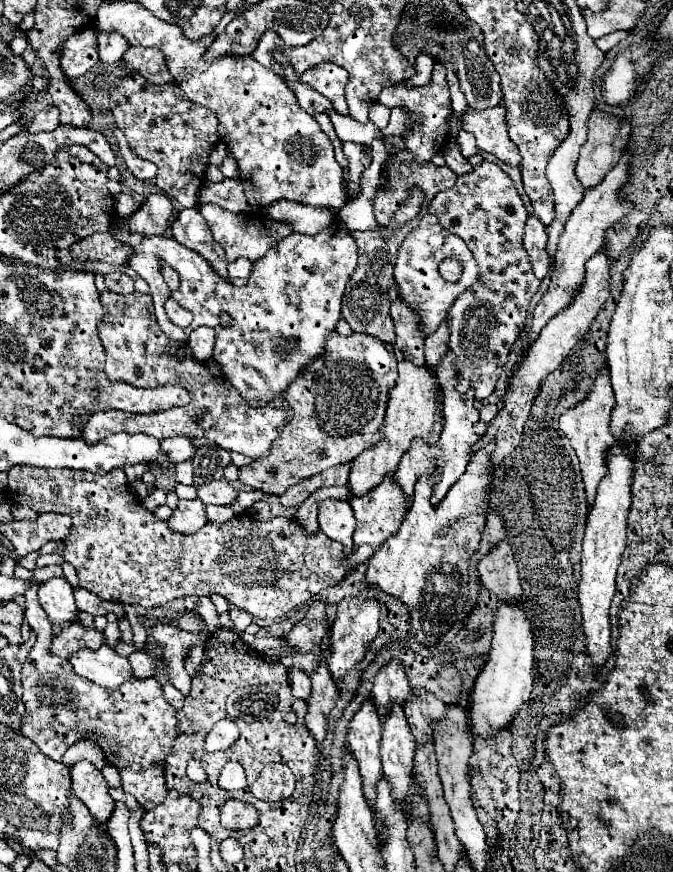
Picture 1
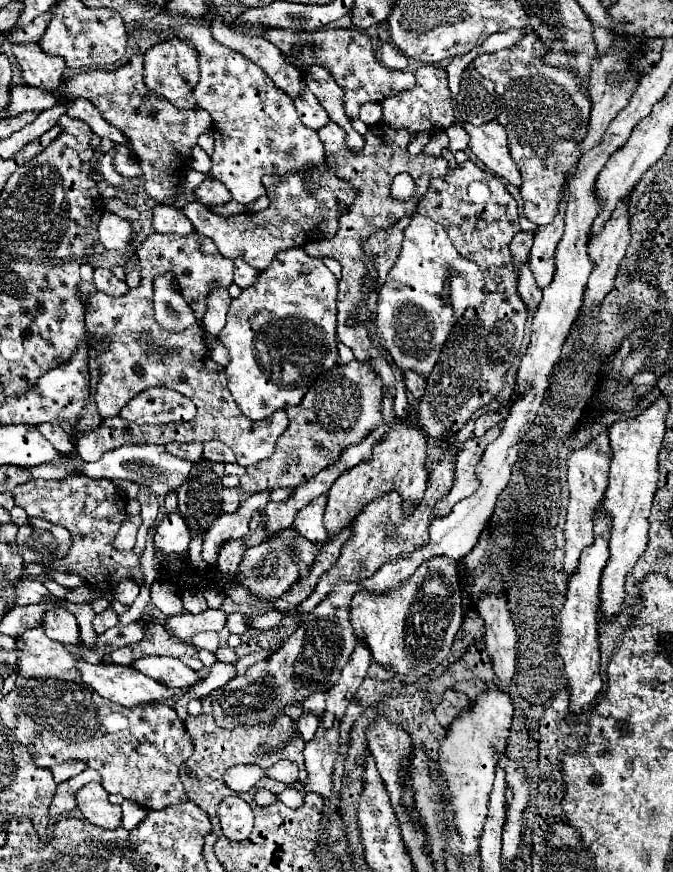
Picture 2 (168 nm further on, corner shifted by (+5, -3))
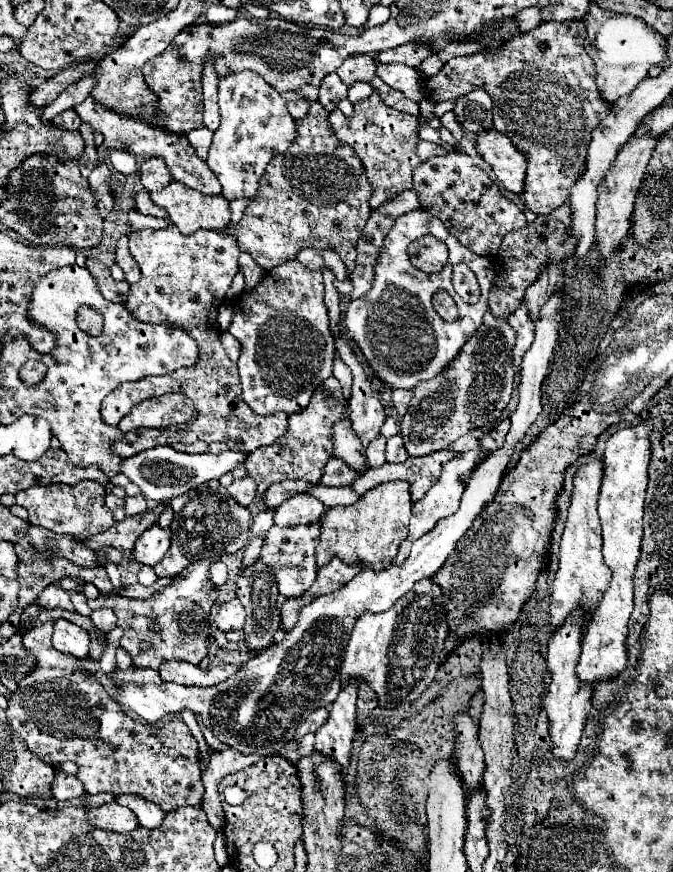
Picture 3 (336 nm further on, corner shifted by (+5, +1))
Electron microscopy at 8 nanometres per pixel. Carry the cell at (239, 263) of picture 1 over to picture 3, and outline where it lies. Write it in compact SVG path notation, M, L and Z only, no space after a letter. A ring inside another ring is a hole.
M241 252L239 268L245 274L245 290L253 290L263 280L263 276L265 276L265 270L247 252Z

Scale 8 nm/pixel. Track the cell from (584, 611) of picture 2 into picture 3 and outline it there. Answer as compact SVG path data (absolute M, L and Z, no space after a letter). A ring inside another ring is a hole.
M573 612L567 618L567 622L559 630L555 630L553 636L549 638L549 648L545 656L547 670L551 672L551 682L547 686L547 694L541 696L539 706L549 720L549 736L553 746L551 756L561 762L573 760L581 740L581 732L585 728L585 722L591 710L591 688L587 684L579 686L579 680L575 676L575 666L581 652L581 630L583 630L581 626L583 626L583 616L577 616L577 612Z

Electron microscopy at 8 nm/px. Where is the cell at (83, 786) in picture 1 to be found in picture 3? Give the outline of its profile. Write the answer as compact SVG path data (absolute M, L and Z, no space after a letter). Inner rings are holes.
M117 802L103 804L99 808L87 808L87 820L101 830L111 830L111 832L131 832L139 826L137 816L129 808L119 806Z

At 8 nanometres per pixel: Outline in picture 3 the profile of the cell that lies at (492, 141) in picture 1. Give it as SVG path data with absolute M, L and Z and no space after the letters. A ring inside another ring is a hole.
M487 130L477 136L477 152L493 168L497 180L505 190L521 194L525 182L525 154L521 154L505 134Z

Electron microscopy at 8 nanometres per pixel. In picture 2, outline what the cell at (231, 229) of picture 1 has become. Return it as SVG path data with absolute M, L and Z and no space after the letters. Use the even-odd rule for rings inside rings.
M327 166L321 168L307 168L303 172L297 174L287 174L283 178L279 176L265 176L263 184L269 192L271 198L271 206L263 212L245 212L245 214L237 214L237 216L219 216L213 210L209 210L205 204L201 202L189 202L187 206L183 206L183 214L193 222L195 230L207 238L211 238L217 246L217 250L225 256L225 258L241 258L245 262L249 262L253 268L257 270L265 270L271 260L275 258L277 252L287 250L287 248L297 248L303 246L309 240L323 240L323 238L333 238L337 232L337 218L343 212L345 206L349 206L355 198L355 188L351 188L345 180L337 178Z

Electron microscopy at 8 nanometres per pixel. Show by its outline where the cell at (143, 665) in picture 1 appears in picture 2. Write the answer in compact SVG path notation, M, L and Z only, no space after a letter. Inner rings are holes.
M145 656L141 660L133 660L133 668L143 672L145 676L165 684L167 688L183 688L193 686L201 680L199 672L187 668L183 662L175 658L159 658L159 656Z

